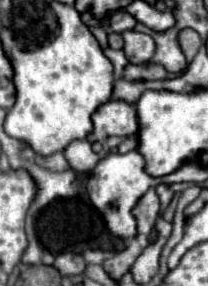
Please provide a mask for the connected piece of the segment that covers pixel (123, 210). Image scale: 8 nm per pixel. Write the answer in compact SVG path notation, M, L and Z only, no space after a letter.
M138 151L130 153L108 153L104 159L98 161L90 179L88 179L88 195L92 205L102 213L108 229L118 237L132 237L136 235L136 221L132 217L132 207L136 201L158 181L144 171L144 157Z

